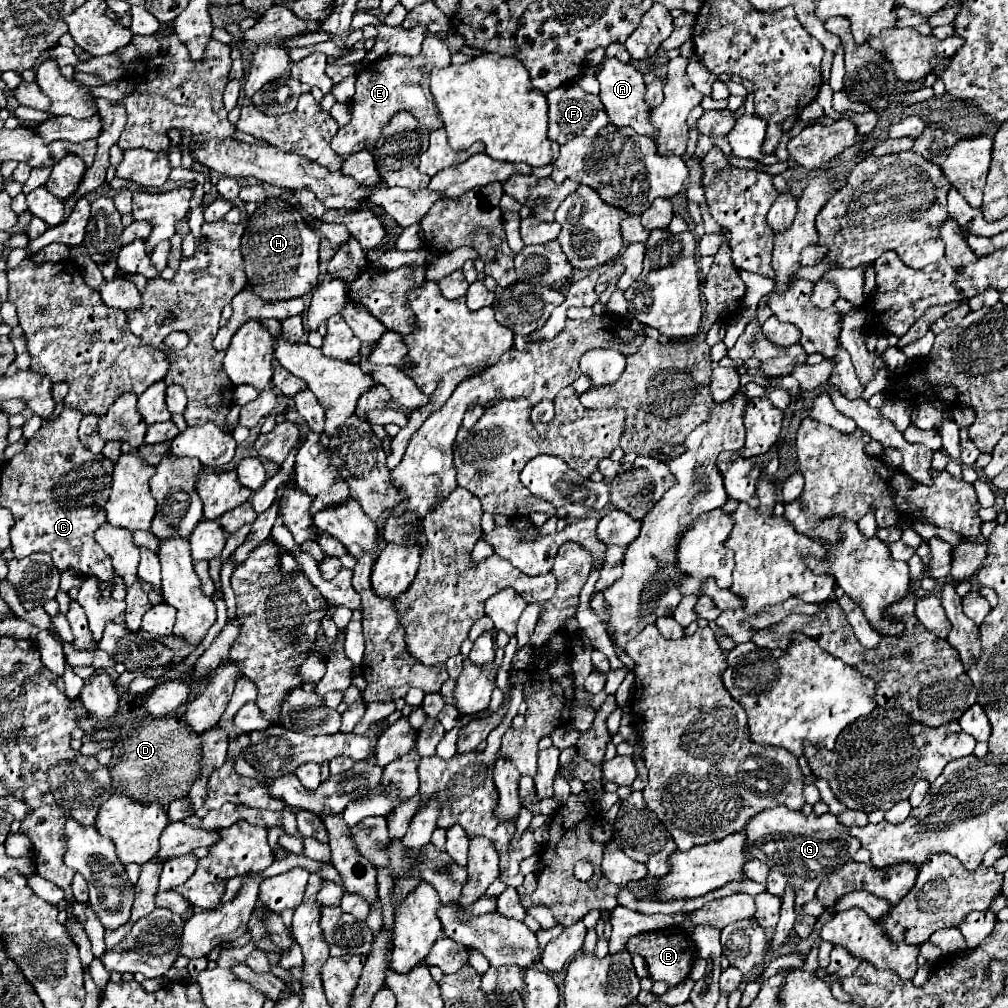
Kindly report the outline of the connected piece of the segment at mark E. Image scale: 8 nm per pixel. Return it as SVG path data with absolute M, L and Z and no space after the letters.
M427 35L423 41L423 49L417 57L385 57L381 61L373 61L365 65L355 83L355 95L351 101L351 121L337 131L331 139L331 147L337 155L349 157L353 149L363 143L367 151L373 151L377 139L383 129L389 125L391 117L399 111L409 111L425 129L435 131L441 127L441 119L437 117L433 99L429 97L429 73L435 65L447 67L451 63L451 51L443 39L435 35Z

